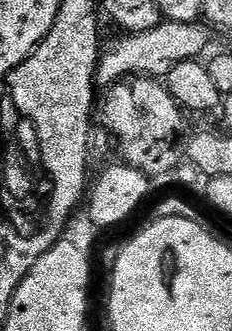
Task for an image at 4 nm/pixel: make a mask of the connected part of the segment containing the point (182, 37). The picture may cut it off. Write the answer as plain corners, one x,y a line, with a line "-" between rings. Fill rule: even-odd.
164,19
153,31
120,36
120,41
115,41
108,49
106,46
106,48
102,50
98,66
95,70
95,80
100,86
110,87
122,82
126,78
130,78
132,75
136,78
166,78
167,74
173,71
173,67
177,67
186,61
194,61
202,58
202,53
207,49
206,28
208,29
208,26
203,23
181,23
180,21

